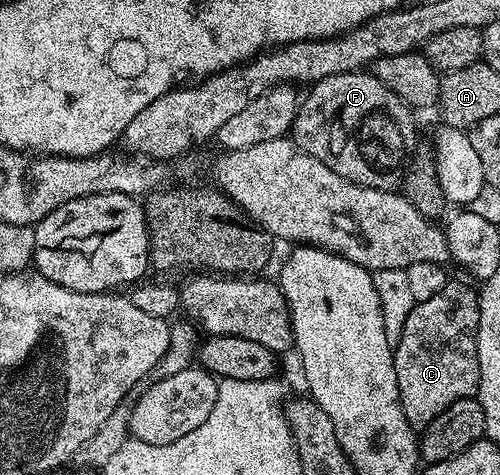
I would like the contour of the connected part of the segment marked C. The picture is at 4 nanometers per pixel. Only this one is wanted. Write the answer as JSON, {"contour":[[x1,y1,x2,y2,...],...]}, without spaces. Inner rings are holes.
{"contour":[[450,279,439,294,414,303,411,314,403,326,403,334,393,350,395,378,399,382,399,398,403,414,415,430,425,428,451,402,468,396,476,397,479,386,479,354,477,353,477,327,479,326,479,292,469,284]]}

